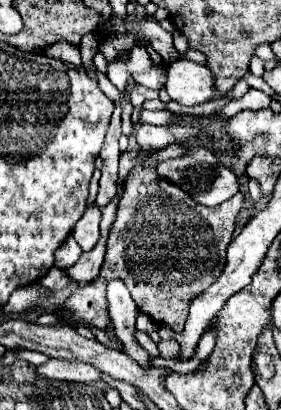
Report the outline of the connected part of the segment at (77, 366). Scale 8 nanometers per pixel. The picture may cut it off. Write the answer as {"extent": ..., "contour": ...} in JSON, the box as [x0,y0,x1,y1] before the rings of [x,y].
{"extent":[36,358,100,384],"contour":[[[50,358],[46,364],[40,364],[36,368],[38,376],[44,376],[48,380],[60,380],[60,382],[80,382],[80,384],[92,384],[100,380],[100,370],[96,370],[90,364],[84,362],[70,362],[70,360],[56,360]]]}

